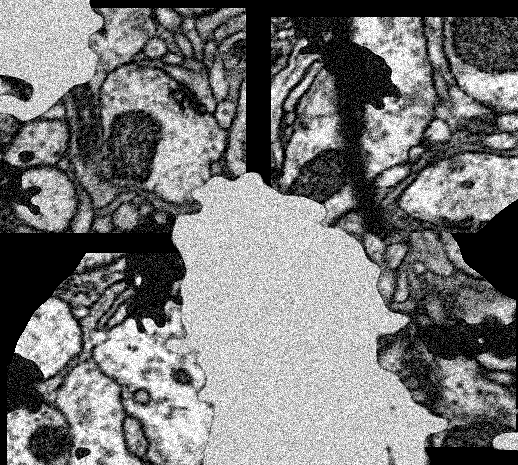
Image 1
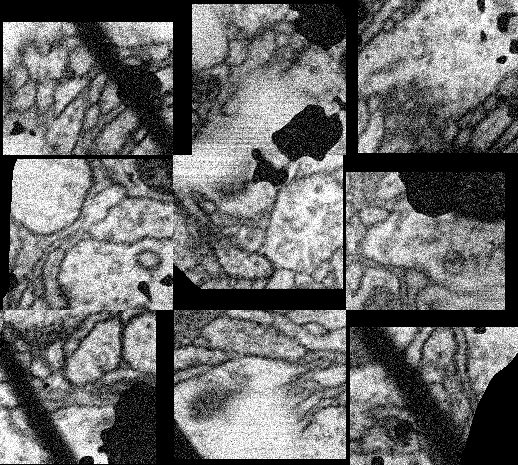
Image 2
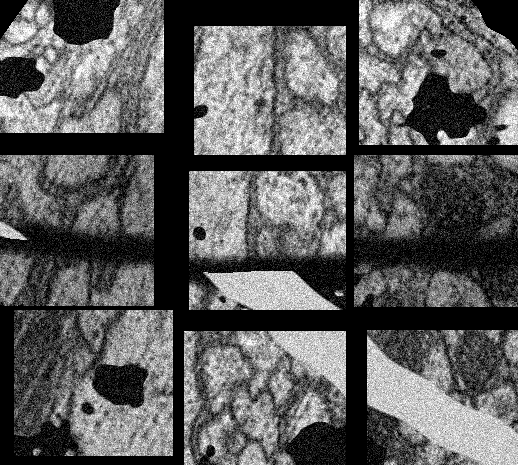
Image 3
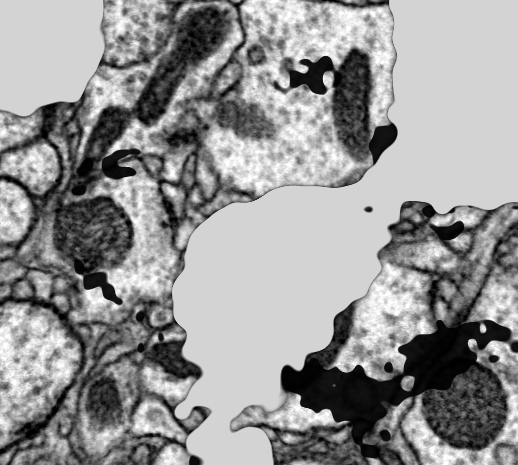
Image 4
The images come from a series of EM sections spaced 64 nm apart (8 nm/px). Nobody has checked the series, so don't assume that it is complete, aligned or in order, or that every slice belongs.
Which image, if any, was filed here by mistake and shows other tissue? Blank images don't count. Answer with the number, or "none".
3

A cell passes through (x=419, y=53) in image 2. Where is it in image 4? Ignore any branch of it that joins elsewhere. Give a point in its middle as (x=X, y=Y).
(x=331, y=105)

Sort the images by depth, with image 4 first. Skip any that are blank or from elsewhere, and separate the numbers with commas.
4, 1, 2

